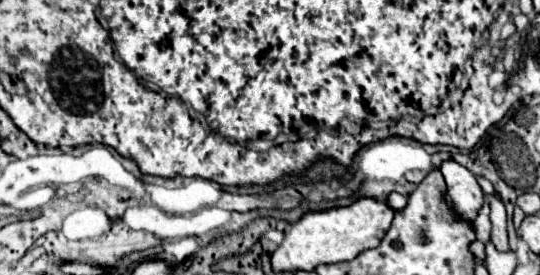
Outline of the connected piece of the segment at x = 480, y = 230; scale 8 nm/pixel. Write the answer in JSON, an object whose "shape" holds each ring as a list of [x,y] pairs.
{"shape":[[[484,203],[479,210],[477,218],[473,222],[473,228],[475,230],[477,240],[486,244],[490,241],[490,233],[491,233],[491,222],[489,218],[490,214],[490,206],[488,203]]]}

